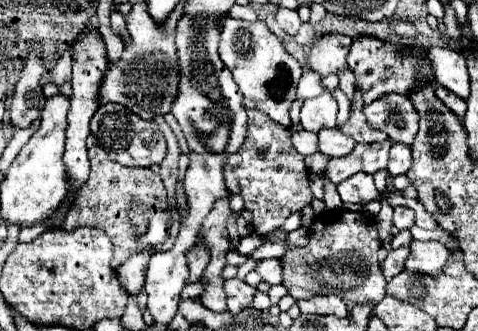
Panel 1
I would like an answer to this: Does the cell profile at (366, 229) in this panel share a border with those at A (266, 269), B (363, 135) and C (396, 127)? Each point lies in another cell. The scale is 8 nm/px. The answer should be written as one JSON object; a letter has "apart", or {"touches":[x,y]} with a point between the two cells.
{"A":{"touches":[281,269]},"B":"apart","C":"apart"}

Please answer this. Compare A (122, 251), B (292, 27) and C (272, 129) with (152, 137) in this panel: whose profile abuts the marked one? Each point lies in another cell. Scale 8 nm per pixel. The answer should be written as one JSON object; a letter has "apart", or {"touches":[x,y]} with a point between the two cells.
{"A":{"touches":[118,161]},"B":"apart","C":"apart"}

